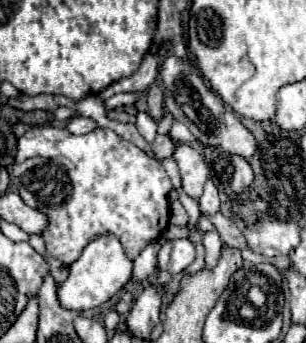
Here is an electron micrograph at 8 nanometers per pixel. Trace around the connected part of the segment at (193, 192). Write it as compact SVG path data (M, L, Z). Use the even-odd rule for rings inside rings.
M179 143L173 153L173 159L179 165L183 191L189 197L199 199L203 195L203 185L209 179L209 165L207 165L205 157L197 149L193 149L191 145Z

